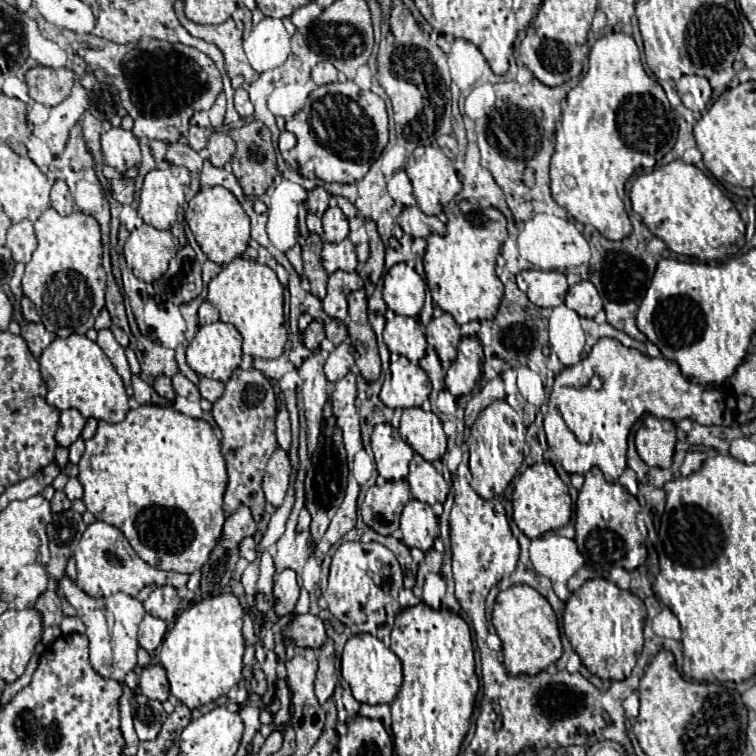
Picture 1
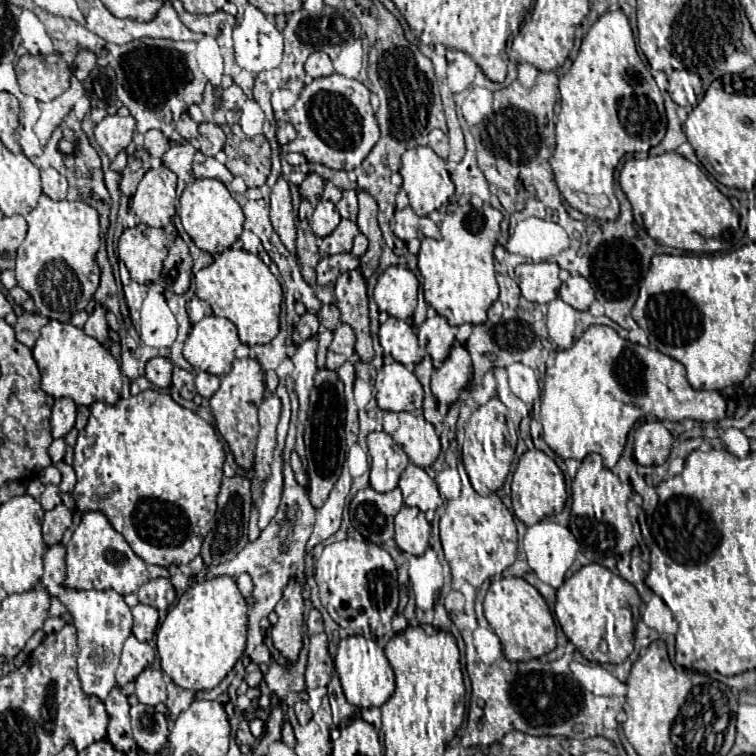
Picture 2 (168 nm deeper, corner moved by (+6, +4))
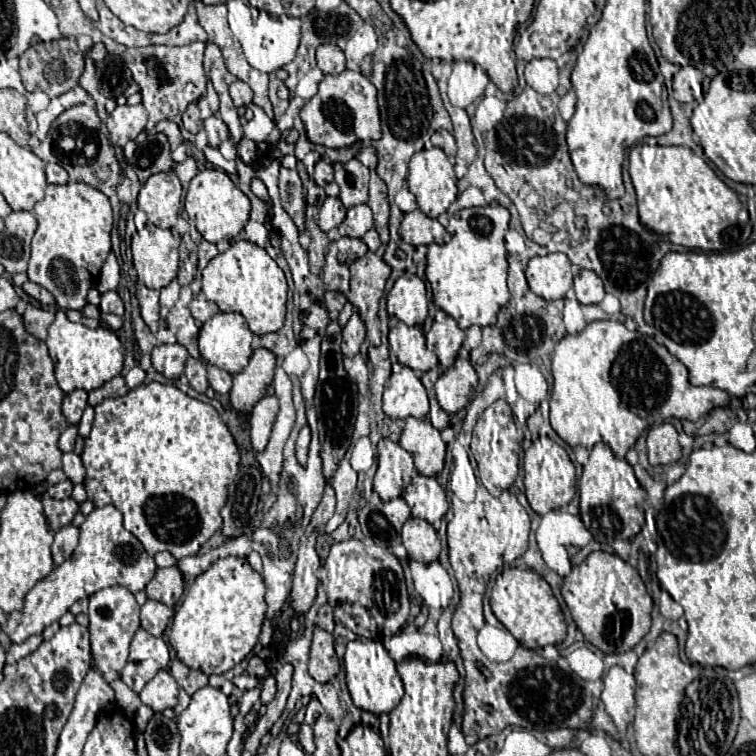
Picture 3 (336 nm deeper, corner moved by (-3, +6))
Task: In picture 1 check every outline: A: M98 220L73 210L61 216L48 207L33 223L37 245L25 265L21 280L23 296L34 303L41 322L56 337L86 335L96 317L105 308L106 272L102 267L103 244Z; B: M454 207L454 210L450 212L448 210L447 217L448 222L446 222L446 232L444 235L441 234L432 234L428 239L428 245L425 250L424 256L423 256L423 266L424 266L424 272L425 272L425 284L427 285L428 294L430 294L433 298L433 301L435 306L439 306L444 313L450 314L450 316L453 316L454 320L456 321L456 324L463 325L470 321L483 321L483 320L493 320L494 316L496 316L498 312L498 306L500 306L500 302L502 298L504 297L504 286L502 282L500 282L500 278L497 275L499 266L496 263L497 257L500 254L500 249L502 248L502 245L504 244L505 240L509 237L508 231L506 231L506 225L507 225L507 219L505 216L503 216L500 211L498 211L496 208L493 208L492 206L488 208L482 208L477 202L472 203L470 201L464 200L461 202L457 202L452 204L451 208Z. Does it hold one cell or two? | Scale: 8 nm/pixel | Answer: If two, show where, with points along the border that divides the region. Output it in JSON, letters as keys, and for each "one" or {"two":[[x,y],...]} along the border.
{"A":"one","B":"one"}

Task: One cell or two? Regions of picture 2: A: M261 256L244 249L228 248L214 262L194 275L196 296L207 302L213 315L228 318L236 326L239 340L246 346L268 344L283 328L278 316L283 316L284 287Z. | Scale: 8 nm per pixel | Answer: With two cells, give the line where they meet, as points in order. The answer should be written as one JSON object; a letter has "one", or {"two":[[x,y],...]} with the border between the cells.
{"A":"one"}

